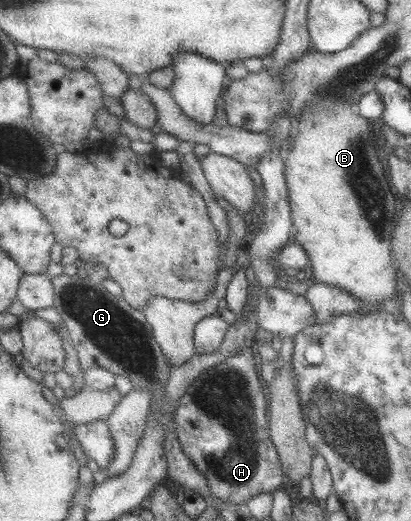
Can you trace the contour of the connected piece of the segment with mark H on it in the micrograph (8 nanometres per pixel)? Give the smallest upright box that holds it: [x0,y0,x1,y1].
[175,347,285,505]

